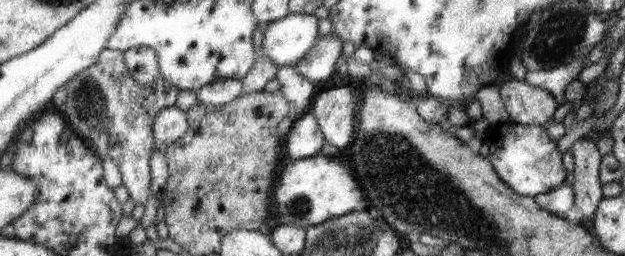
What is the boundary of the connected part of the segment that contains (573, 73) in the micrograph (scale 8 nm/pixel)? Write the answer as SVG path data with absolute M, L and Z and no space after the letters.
M580 55L572 63L544 71L527 71L525 82L550 92L558 102L563 101L566 87L579 77L585 68L586 55Z

